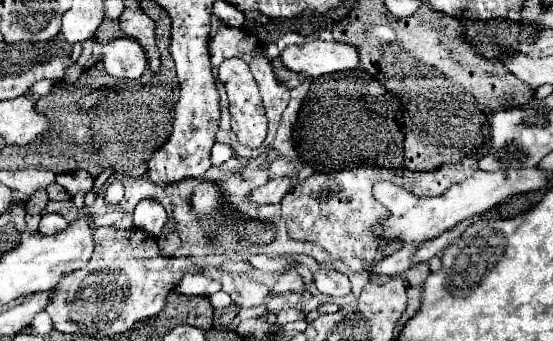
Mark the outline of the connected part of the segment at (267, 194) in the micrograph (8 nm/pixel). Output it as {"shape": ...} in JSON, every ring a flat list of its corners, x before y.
{"shape":[[273,178,271,182,267,182,265,186,253,190,251,194,251,202,255,206,261,206,261,204,279,204,283,200,285,194,289,194,293,190,293,184,289,178]]}

